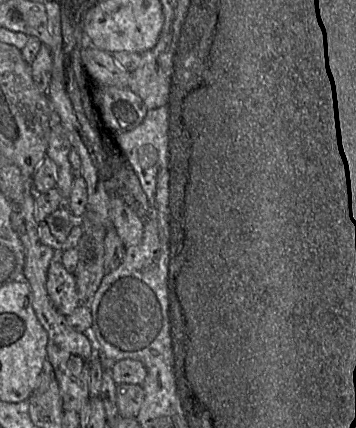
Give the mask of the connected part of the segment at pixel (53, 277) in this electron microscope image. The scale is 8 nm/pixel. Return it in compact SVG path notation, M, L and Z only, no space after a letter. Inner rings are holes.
M53 259L49 265L46 278L46 290L53 307L63 316L70 315L80 305L75 275L69 273L59 259Z

